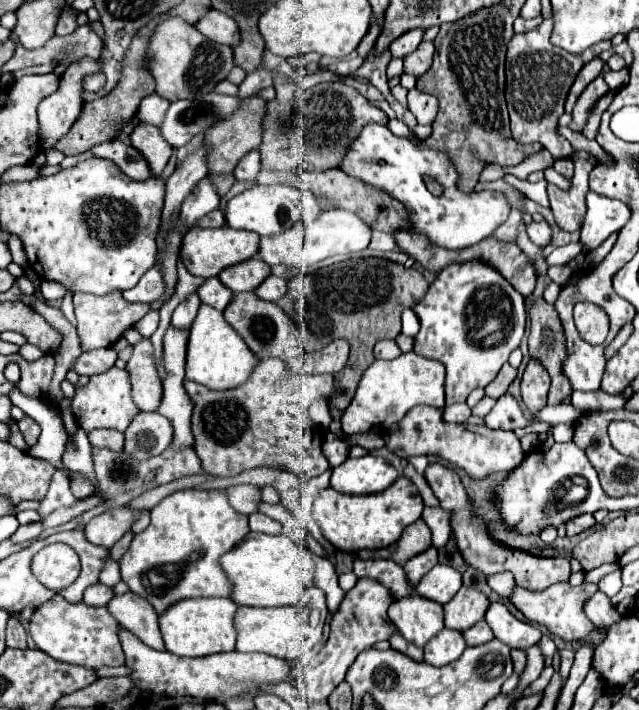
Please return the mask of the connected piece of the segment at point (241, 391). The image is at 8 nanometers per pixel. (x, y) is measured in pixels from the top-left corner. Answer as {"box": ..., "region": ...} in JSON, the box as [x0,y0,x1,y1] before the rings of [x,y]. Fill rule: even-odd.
{"box":[184,358,338,478],"region":[[[266,358],[260,360],[254,376],[242,388],[214,392],[190,380],[184,382],[184,388],[194,402],[194,450],[204,472],[236,476],[258,466],[284,466],[290,472],[312,478],[330,468],[322,454],[324,436],[310,420],[308,406],[318,398],[328,402],[338,392],[332,374],[296,376],[280,358]]]}

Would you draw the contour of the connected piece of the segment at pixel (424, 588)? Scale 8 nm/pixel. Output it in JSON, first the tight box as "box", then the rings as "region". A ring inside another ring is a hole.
{"box":[416,564,462,604],"region":[[[436,564],[416,586],[416,592],[438,604],[448,604],[462,588],[462,576],[456,568]]]}

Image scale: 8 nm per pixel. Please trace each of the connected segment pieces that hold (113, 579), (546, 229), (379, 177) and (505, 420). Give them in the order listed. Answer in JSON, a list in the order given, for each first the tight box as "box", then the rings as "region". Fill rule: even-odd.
[{"box":[100,560,120,588],"region":[[[110,560],[110,562],[106,564],[106,570],[102,570],[100,580],[102,580],[100,584],[110,586],[110,588],[114,588],[114,586],[120,582],[120,570],[118,570],[118,562],[116,562],[116,560]]]},{"box":[528,220,552,248],"region":[[[546,220],[542,222],[532,222],[528,228],[528,236],[534,244],[538,244],[540,248],[546,248],[550,242],[552,242],[552,230],[550,230],[550,224]]]},{"box":[340,124,510,250],"region":[[[368,124],[360,132],[340,168],[350,176],[358,176],[366,184],[386,190],[390,196],[398,198],[410,210],[412,230],[426,234],[438,246],[450,250],[462,250],[478,244],[480,240],[488,238],[496,230],[496,226],[503,224],[509,215],[510,207],[502,192],[458,192],[458,174],[448,162],[446,154],[416,144],[412,140],[398,138],[380,124]],[[380,160],[384,160],[386,164],[378,164]],[[424,178],[436,180],[444,188],[442,196],[434,196],[426,188]]]},{"box":[484,394,530,430],"region":[[[512,394],[500,396],[496,400],[496,406],[484,418],[484,422],[488,428],[502,428],[502,430],[516,430],[516,428],[524,428],[530,424],[524,418],[524,414]]]}]

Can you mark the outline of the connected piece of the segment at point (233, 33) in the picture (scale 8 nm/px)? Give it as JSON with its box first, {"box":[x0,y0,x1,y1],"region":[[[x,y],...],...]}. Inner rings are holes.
{"box":[196,10,240,46],"region":[[[210,10],[208,16],[198,20],[196,30],[218,44],[226,44],[226,46],[238,46],[240,44],[238,24],[234,24],[234,20],[230,16],[222,14],[218,10]]]}

